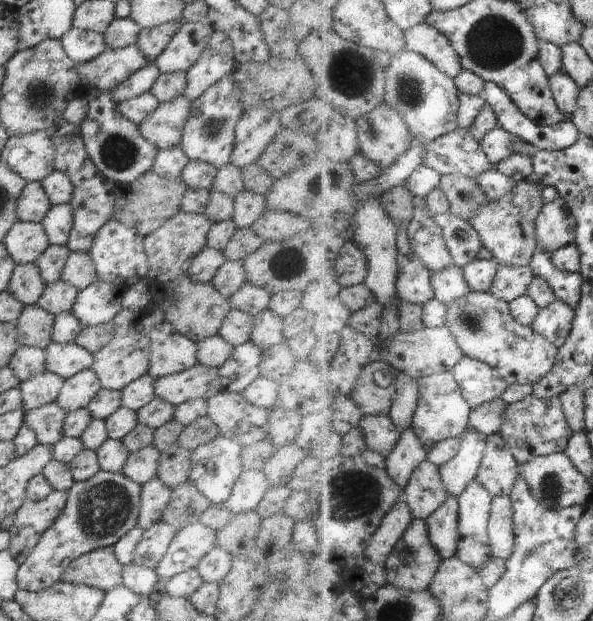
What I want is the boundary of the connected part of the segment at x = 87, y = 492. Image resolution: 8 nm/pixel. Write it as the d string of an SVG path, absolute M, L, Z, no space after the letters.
M100 471L93 479L74 482L61 515L17 570L18 589L42 592L61 582L66 569L82 555L102 547L112 548L137 523L142 486L122 472Z

